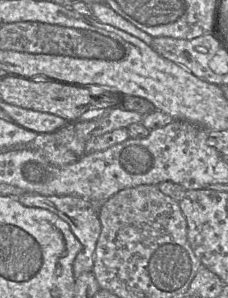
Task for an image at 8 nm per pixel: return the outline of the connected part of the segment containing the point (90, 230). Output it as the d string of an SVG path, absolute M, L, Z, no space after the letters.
M24 193L18 198L18 201L26 207L49 210L68 223L72 233L82 244L82 250L73 262L75 279L84 272L93 271L96 243L101 233L99 206L78 196L42 196L32 193Z

